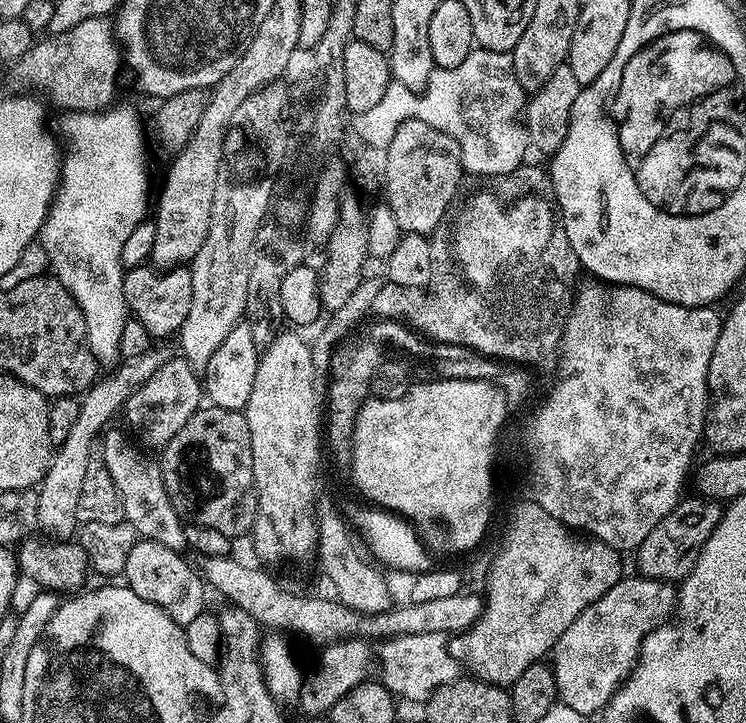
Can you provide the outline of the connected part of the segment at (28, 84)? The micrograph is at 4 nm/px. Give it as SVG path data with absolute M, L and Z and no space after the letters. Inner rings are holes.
M95 16L94 18L86 18L86 22L78 22L78 26L70 26L70 30L66 30L65 32L58 32L55 34L45 35L43 38L37 39L35 43L33 43L32 48L26 50L21 57L17 58L14 63L11 65L12 68L12 76L16 79L17 89L20 90L40 90L36 88L45 88L48 91L47 99L60 107L60 110L67 110L70 112L99 112L100 109L109 107L113 103L112 100L116 96L116 79L120 76L120 68L122 72L122 48L116 39L116 34L113 28L113 25L109 23L107 19L103 16Z

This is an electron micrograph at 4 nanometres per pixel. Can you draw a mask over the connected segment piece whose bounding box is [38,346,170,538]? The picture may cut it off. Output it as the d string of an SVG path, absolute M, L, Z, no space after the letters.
M148 348L146 354L138 354L138 358L121 359L115 368L101 375L83 393L78 419L70 434L66 434L66 442L55 445L50 466L38 485L38 522L43 531L53 532L53 537L68 538L71 532L73 535L77 531L78 498L82 494L82 482L86 482L86 466L94 458L94 445L104 429L113 423L112 415L115 412L117 415L124 403L154 374L154 370L161 368L170 359L170 352L158 348Z

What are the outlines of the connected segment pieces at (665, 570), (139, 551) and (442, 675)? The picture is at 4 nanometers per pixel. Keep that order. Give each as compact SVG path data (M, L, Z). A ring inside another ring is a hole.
M692 494L692 497L681 499L679 504L646 534L646 538L635 549L636 564L639 575L651 580L666 580L679 582L690 574L694 562L698 562L698 554L702 546L706 546L706 538L714 534L714 530L720 521L722 511L721 501L708 500L699 494Z
M140 538L130 550L130 558L126 558L126 566L122 573L123 579L128 579L125 580L126 586L134 590L138 598L154 602L154 606L158 606L174 623L181 626L194 622L198 614L206 611L206 584L197 569L191 563L188 565L184 558L170 546L162 546L162 542Z
M420 633L385 639L378 648L379 683L393 697L404 700L428 701L439 687L457 679L458 665L452 657L450 640L442 633Z

